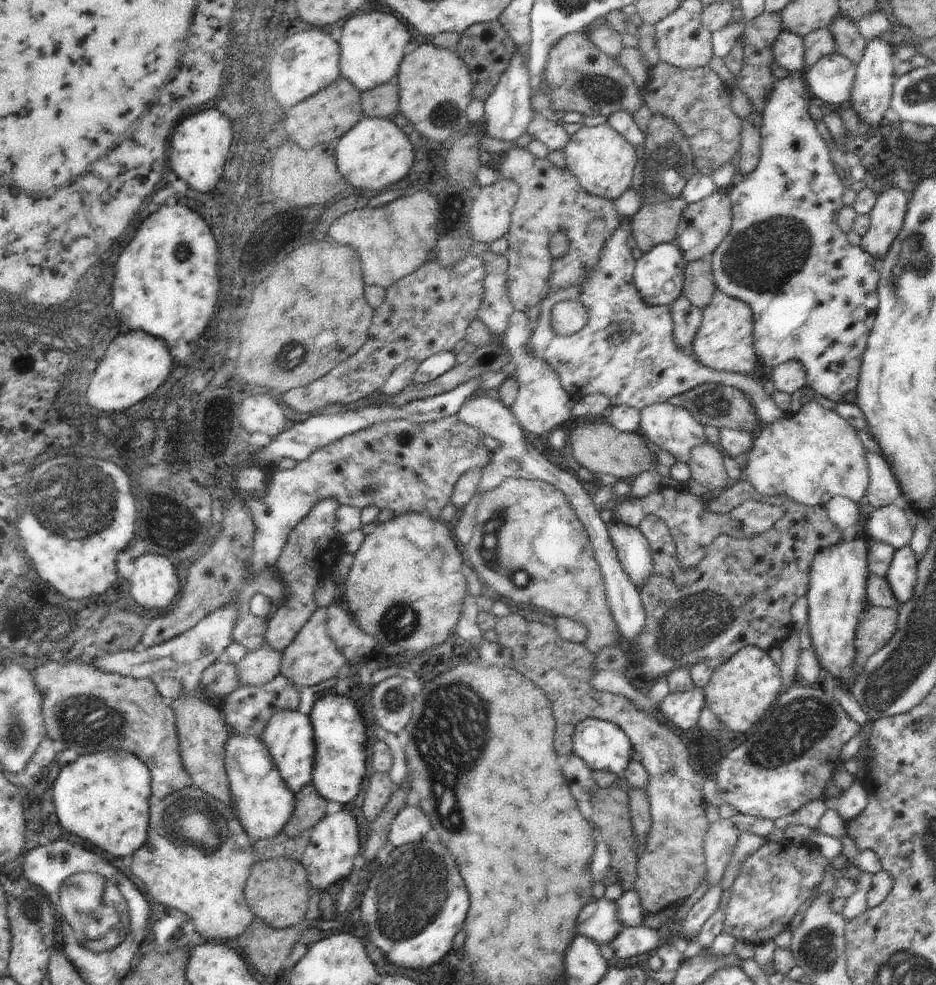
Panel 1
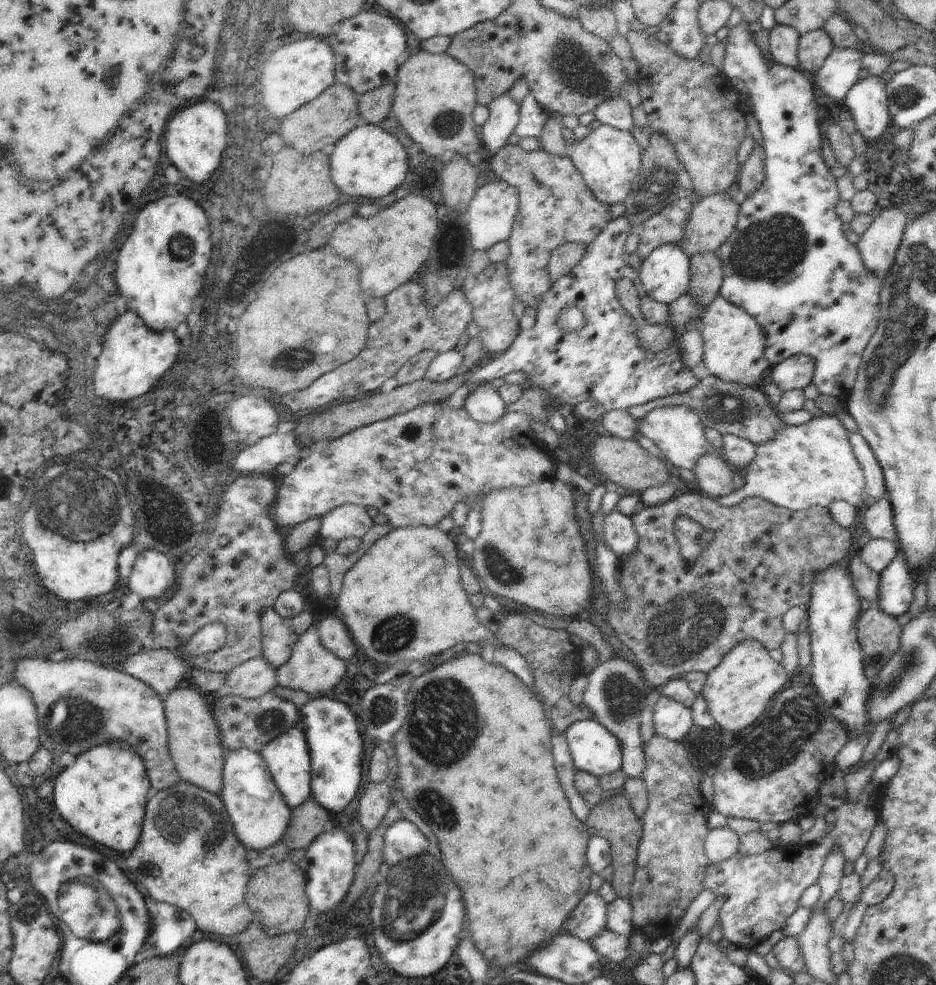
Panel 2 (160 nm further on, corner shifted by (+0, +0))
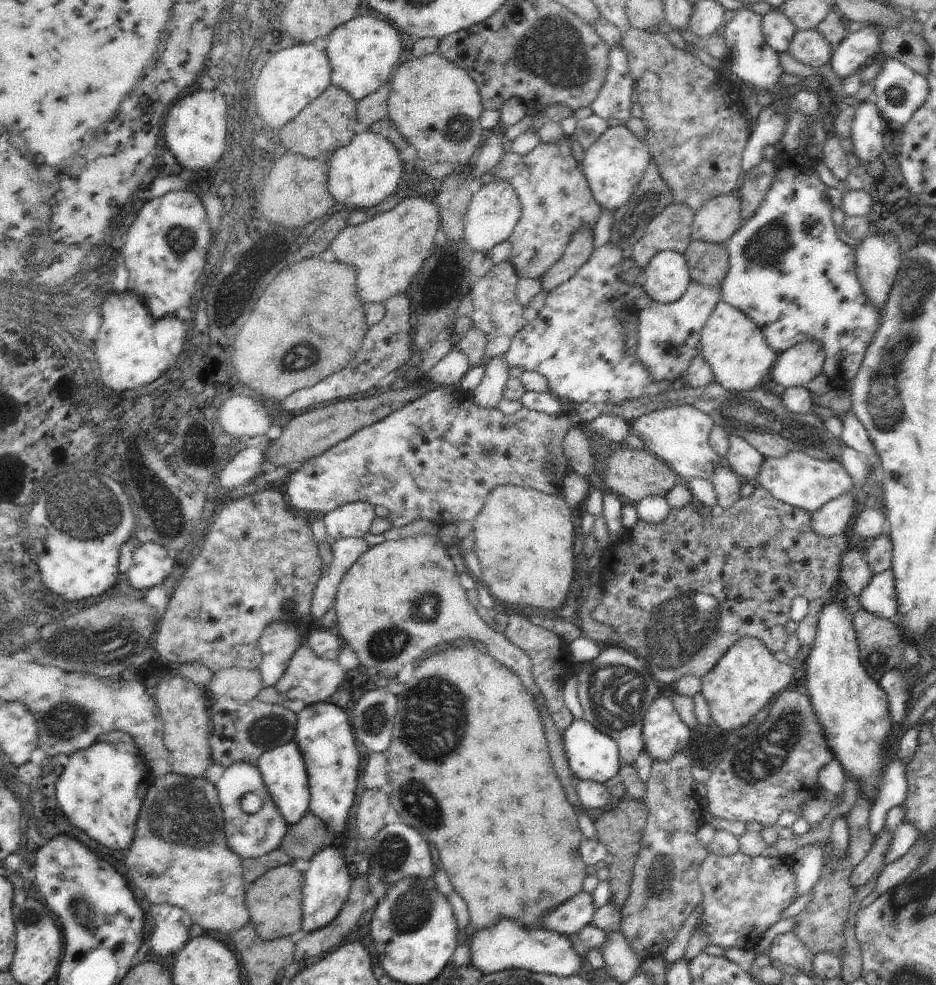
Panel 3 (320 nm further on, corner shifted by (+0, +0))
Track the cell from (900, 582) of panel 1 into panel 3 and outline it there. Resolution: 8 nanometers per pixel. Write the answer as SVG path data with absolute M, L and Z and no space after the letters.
M893 570L875 573L859 596L861 608L889 619L897 613L897 592Z

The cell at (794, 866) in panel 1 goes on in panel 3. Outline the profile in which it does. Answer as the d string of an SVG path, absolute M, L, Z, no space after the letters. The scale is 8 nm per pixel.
M709 851L700 865L698 880L704 910L696 928L706 933L709 945L725 949L754 949L766 930L780 920L781 912L796 900L794 873L789 860L781 857L751 857L740 851L725 857Z

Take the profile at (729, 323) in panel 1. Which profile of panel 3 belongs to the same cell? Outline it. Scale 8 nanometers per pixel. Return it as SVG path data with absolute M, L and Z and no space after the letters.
M720 301L700 333L700 354L711 366L715 381L726 391L751 391L772 371L777 352L768 344L759 326L735 306Z

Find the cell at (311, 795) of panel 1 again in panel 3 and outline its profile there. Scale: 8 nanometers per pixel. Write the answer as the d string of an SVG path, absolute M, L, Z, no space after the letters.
M312 811L287 828L279 846L292 860L311 860L326 846L327 826Z

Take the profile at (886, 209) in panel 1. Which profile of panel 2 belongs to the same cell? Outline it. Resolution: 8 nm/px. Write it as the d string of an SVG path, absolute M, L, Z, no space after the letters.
M896 206L886 208L875 214L875 221L856 244L864 266L881 281L892 268L909 221L902 209Z

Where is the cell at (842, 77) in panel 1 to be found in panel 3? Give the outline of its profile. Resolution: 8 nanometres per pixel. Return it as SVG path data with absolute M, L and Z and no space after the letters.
M863 25L834 48L829 60L833 71L841 79L860 71L878 53L883 29L876 25Z

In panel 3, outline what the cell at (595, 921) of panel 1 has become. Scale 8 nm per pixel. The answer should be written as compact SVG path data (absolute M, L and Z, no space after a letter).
M582 890L556 910L550 910L545 914L540 926L560 934L571 935L590 924L596 911L593 893Z

